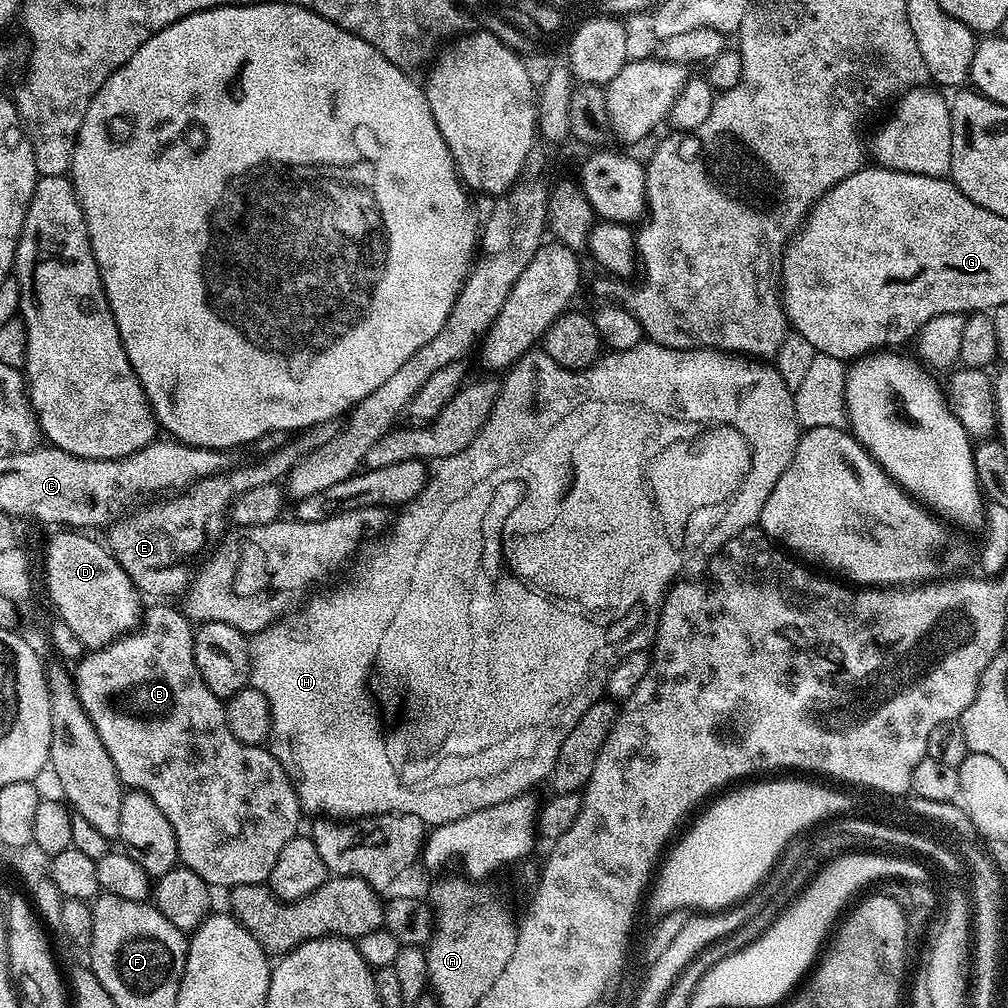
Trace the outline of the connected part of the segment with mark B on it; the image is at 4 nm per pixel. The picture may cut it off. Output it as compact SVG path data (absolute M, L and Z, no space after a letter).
M156 604L152 609L145 611L142 616L142 623L127 636L113 640L105 648L97 648L89 651L79 661L80 664L74 669L74 679L77 696L85 708L93 725L97 728L98 736L105 744L106 750L113 759L120 781L129 789L145 792L148 797L166 814L170 826L176 835L176 854L179 863L185 868L194 870L209 886L217 889L229 890L236 886L243 886L246 883L263 884L267 881L270 870L274 870L274 862L278 862L278 854L282 854L282 846L290 842L301 831L300 816L302 809L300 800L292 786L292 780L286 774L276 757L272 755L267 747L258 744L243 744L230 734L230 726L226 722L224 713L225 701L214 695L210 686L202 682L202 674L198 674L198 666L194 662L194 638L192 633L193 625L179 607L171 608L168 604Z

